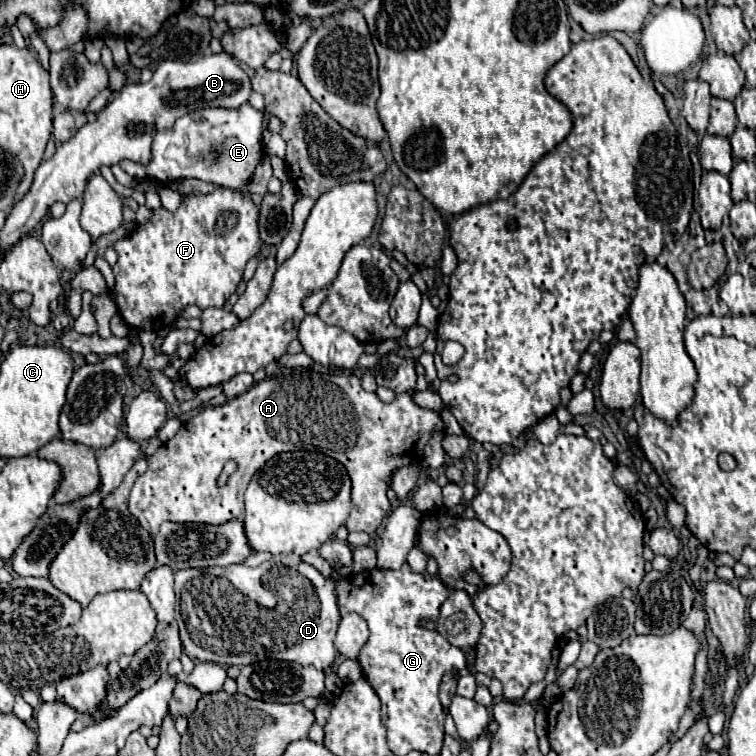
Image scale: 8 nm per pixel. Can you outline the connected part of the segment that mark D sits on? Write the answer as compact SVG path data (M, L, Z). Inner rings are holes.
M263 562L261 566L251 568L245 564L231 564L231 566L213 566L213 568L189 568L175 573L175 620L179 624L181 644L189 658L197 658L201 662L217 662L221 666L247 666L255 660L263 660L263 654L267 658L285 660L285 662L297 662L301 666L315 666L317 670L331 668L337 650L335 650L335 632L337 624L341 620L337 610L337 592L333 590L333 578L339 578L339 574L333 570L329 578L321 574L311 564L293 564L283 566L281 562ZM265 582L271 582L271 590L265 590L262 586Z

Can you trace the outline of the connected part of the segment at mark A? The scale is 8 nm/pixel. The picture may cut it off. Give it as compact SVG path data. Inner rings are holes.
M303 368L303 370L293 370L293 372L289 372L289 374L281 374L281 376L273 376L273 378L267 378L267 380L263 380L263 382L257 382L257 384L253 384L247 392L243 392L241 396L229 400L227 404L215 406L215 408L205 408L205 410L197 412L195 416L191 416L189 420L185 420L183 426L177 430L177 434L175 434L169 442L165 442L153 456L147 458L149 470L147 470L145 474L141 474L141 476L135 480L133 488L131 488L129 512L139 520L139 524L141 524L145 530L149 530L149 534L157 534L161 522L165 522L165 520L169 520L169 522L181 522L181 524L183 524L183 522L195 522L195 524L215 524L215 526L225 524L225 522L231 522L231 520L237 520L237 518L243 516L243 510L245 510L245 508L243 508L243 492L245 492L245 488L247 488L247 484L249 484L249 478L251 478L267 460L271 460L275 454L281 454L281 452L309 450L309 446L313 446L315 450L321 450L321 452L329 454L331 458L335 458L337 462L341 462L341 464L345 466L349 478L351 478L351 502L353 502L353 508L351 508L351 516L347 518L347 524L345 524L347 530L349 530L349 532L359 532L359 530L361 530L361 532L373 534L373 532L379 528L381 518L389 514L387 488L389 488L389 480L391 480L391 476L393 476L393 466L395 466L395 464L397 464L397 466L405 466L405 464L413 464L413 462L417 462L417 464L423 462L423 456L425 456L423 450L425 450L427 442L431 440L433 432L441 432L441 434L443 434L443 430L445 430L439 412L417 406L415 400L413 400L413 394L415 394L415 390L413 390L413 392L405 392L405 394L397 394L395 400L387 404L387 402L381 402L381 398L377 398L375 392L363 390L361 380L359 380L355 374L323 374L323 372L309 370L309 368L307 368L307 370L305 370L305 368ZM227 460L235 460L235 462L237 462L237 472L229 476L229 480L227 480L227 484L225 484L223 488L217 488L217 486L215 486L215 480L217 480L217 476L223 472L223 466L225 466Z

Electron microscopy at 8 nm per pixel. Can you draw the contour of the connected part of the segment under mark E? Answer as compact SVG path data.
M243 104L237 110L227 108L195 110L179 118L173 124L173 128L155 134L149 164L123 160L119 166L129 176L153 178L163 184L169 184L171 180L199 178L227 188L243 188L249 182L255 166L263 158L261 120L263 120L261 112L257 112L251 104Z

